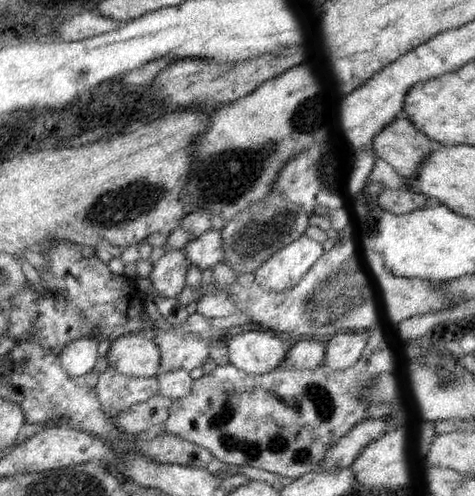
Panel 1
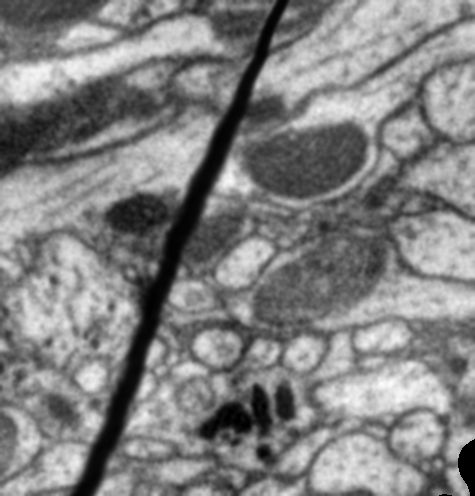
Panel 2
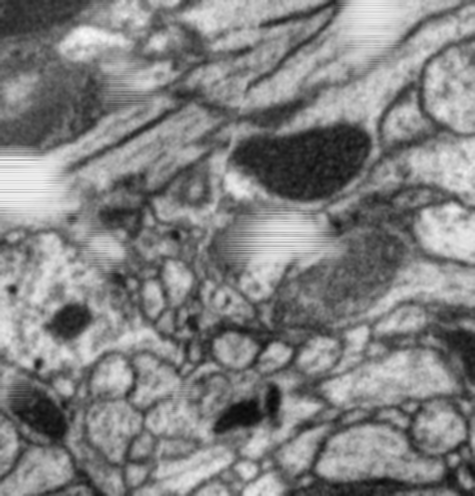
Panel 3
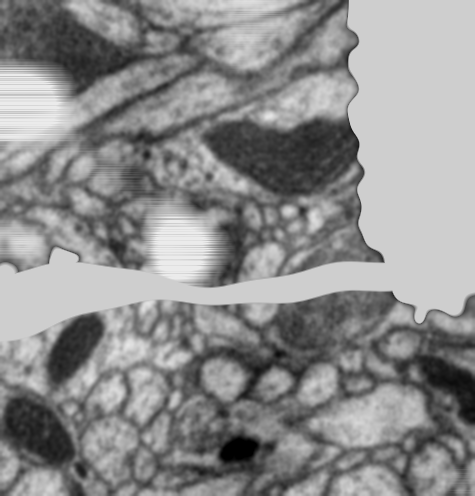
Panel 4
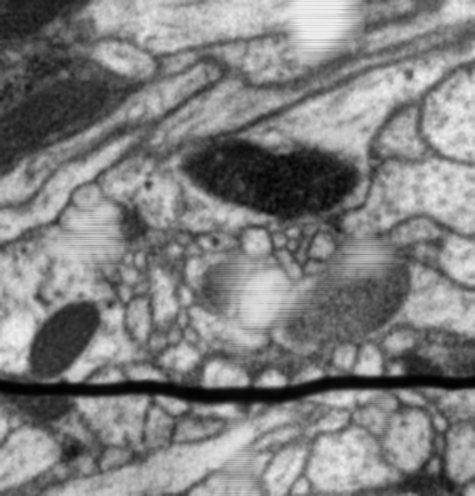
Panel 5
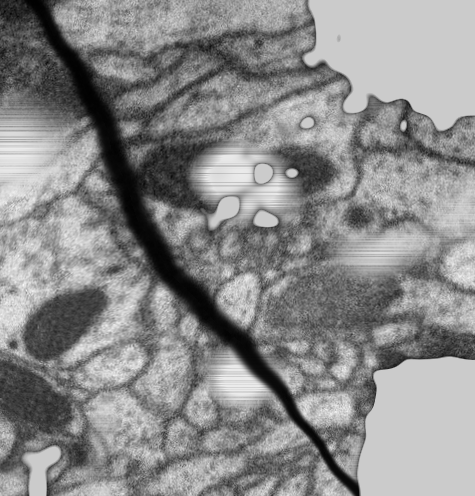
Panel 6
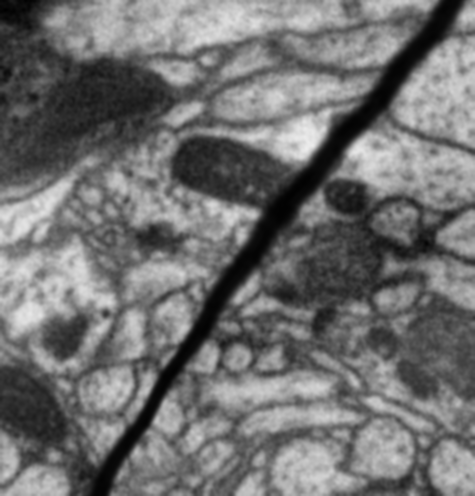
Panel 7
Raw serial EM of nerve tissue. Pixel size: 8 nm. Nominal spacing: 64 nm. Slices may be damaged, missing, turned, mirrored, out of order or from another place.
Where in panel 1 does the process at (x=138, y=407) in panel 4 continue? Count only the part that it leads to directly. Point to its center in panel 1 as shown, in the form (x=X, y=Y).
(x=181, y=351)

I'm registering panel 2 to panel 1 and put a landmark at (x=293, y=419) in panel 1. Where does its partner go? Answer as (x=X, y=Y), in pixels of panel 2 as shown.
(x=256, y=416)

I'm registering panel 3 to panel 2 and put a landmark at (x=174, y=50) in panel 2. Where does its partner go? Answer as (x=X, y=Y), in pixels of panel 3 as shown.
(x=167, y=57)

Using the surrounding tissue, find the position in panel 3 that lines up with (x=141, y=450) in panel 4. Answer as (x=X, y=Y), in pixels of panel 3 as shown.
(x=145, y=440)

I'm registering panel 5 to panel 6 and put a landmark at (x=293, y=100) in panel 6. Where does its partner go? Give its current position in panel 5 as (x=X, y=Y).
(x=309, y=104)

